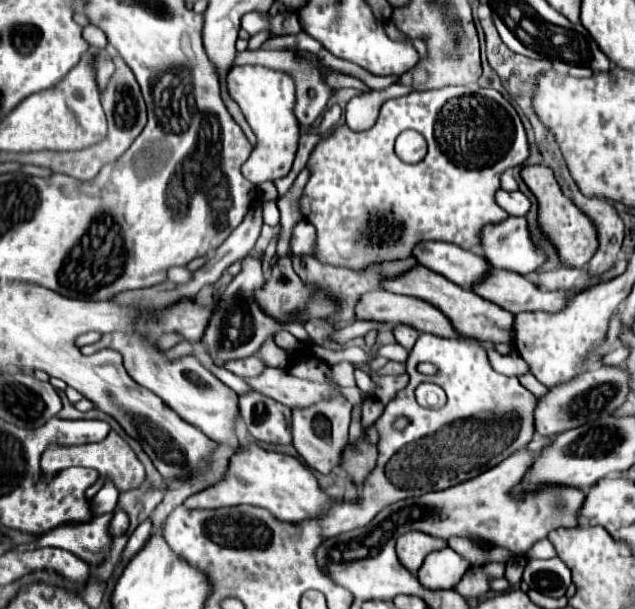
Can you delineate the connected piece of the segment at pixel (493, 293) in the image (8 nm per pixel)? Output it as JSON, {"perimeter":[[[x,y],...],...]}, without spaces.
{"perimeter":[[[491,269],[491,275],[475,287],[475,293],[483,295],[483,299],[491,299],[491,303],[501,305],[511,313],[521,311],[559,311],[565,305],[565,299],[575,295],[569,291],[545,291],[535,283],[525,279],[519,273],[505,269]]]}

